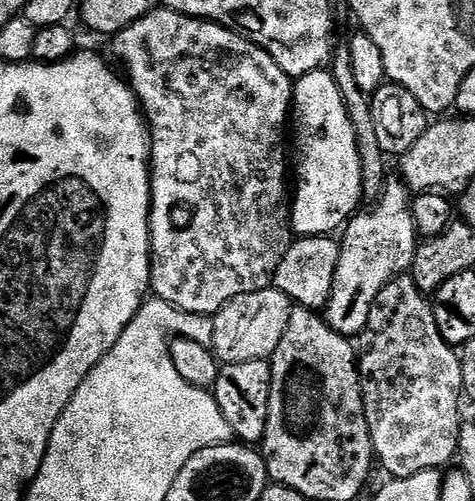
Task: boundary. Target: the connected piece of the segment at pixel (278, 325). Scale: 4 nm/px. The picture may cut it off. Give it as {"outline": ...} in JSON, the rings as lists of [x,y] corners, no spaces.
{"outline":[[[272,285],[265,291],[244,293],[228,301],[228,305],[224,305],[217,315],[213,316],[214,332],[211,333],[210,339],[208,338],[209,346],[218,358],[219,364],[269,360],[276,345],[280,345],[280,337],[284,337],[284,329],[288,329],[291,310],[290,299]]]}

